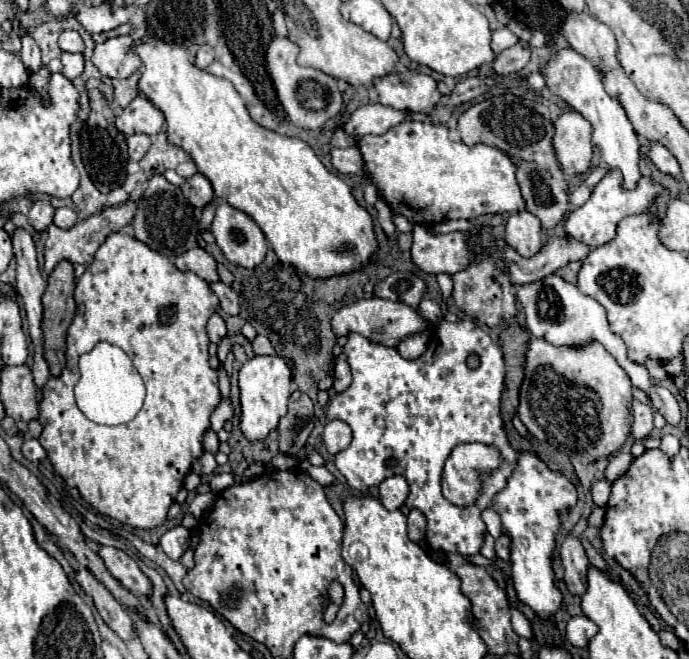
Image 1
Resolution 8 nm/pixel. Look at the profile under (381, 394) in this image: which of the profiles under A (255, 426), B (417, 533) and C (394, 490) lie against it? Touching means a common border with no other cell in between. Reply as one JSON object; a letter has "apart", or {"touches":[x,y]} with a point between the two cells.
{"A":"apart","B":{"touches":[425,519]},"C":{"touches":[403,479]}}

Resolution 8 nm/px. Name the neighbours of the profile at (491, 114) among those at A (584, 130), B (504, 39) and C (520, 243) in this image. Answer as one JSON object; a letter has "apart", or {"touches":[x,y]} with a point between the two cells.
{"A":{"touches":[555,152]},"B":"apart","C":{"touches":[537,217]}}

